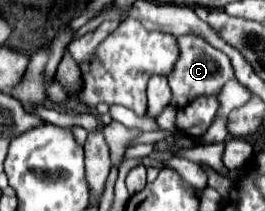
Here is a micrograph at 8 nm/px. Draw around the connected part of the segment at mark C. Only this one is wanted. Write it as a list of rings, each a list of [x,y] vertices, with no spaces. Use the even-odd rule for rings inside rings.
[[[195,35],[179,37],[179,49],[181,49],[179,61],[175,63],[173,73],[169,75],[169,85],[173,91],[173,99],[171,99],[173,107],[181,109],[189,101],[193,101],[193,97],[199,97],[199,95],[217,95],[221,93],[221,85],[225,85],[229,77],[235,77],[229,57],[217,51],[215,47],[211,47],[201,37],[195,37]]]

